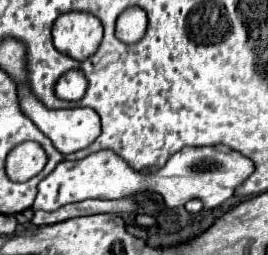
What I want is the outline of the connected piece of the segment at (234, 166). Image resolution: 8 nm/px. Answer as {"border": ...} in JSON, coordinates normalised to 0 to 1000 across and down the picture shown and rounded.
{"border":[[[761,573],[761,580],[679,580],[657,596],[619,659],[597,659],[560,682],[500,675],[463,627],[418,588],[373,588],[366,604],[336,604],[306,627],[231,627],[149,722],[142,769],[119,824],[216,824],[224,808],[299,792],[321,776],[373,784],[433,784],[500,769],[522,753],[582,753],[619,784],[627,816],[657,816],[694,800],[709,776],[746,776],[761,816],[806,816],[843,792],[873,737],[896,729],[940,682],[940,627],[903,612],[896,596],[858,588],[851,573]]]}

